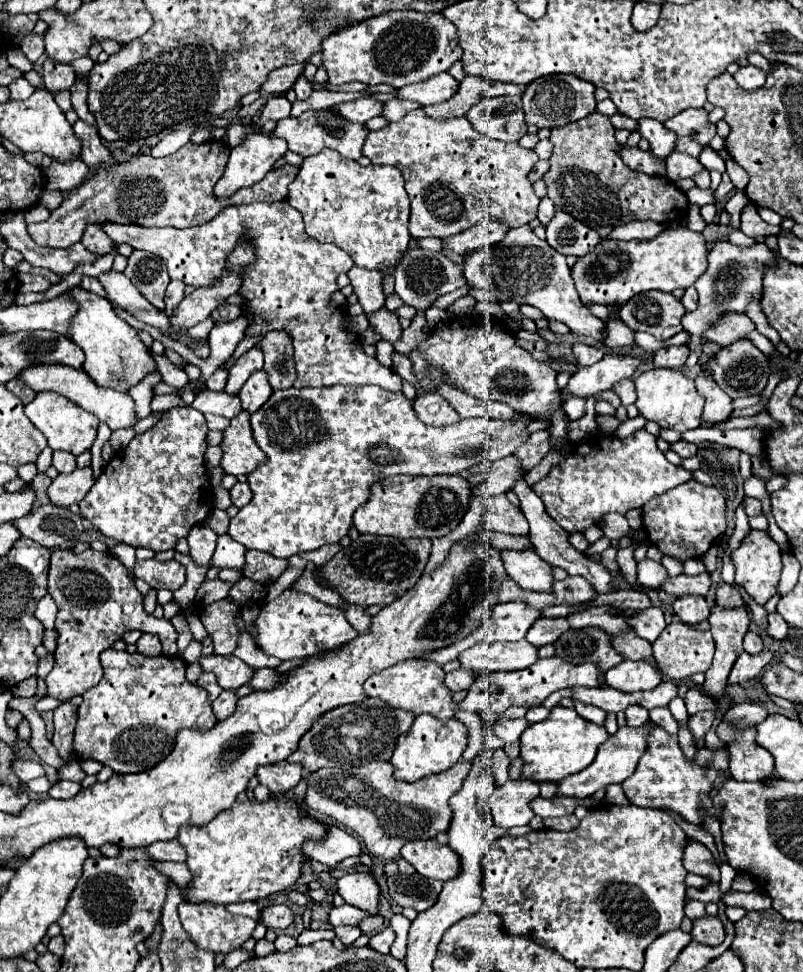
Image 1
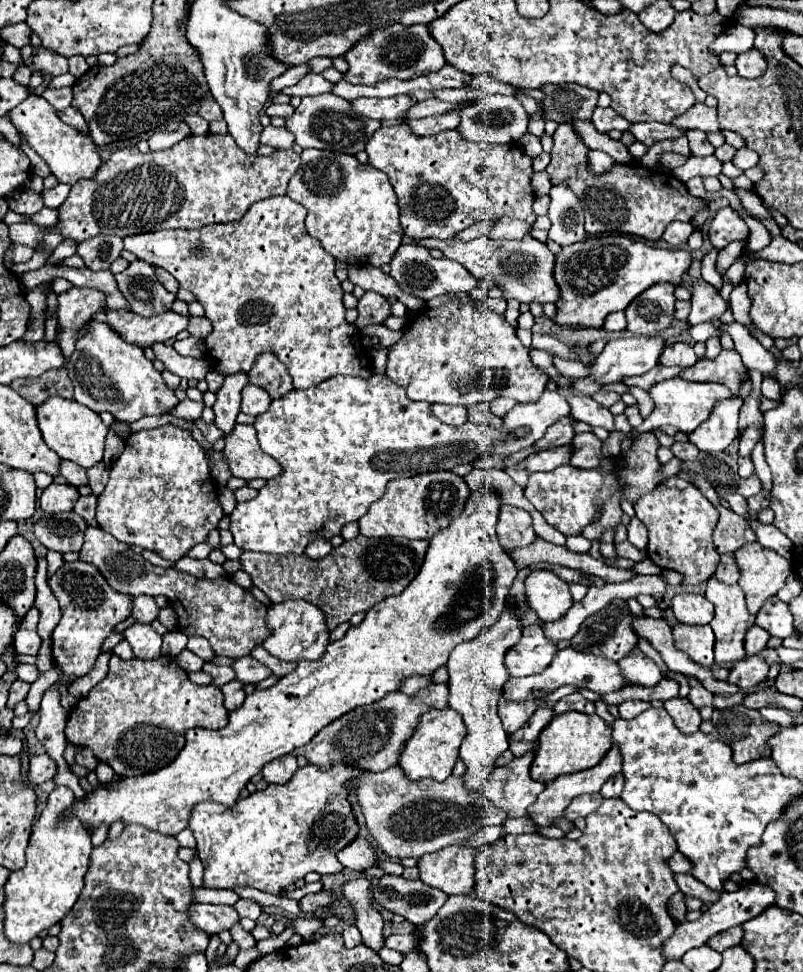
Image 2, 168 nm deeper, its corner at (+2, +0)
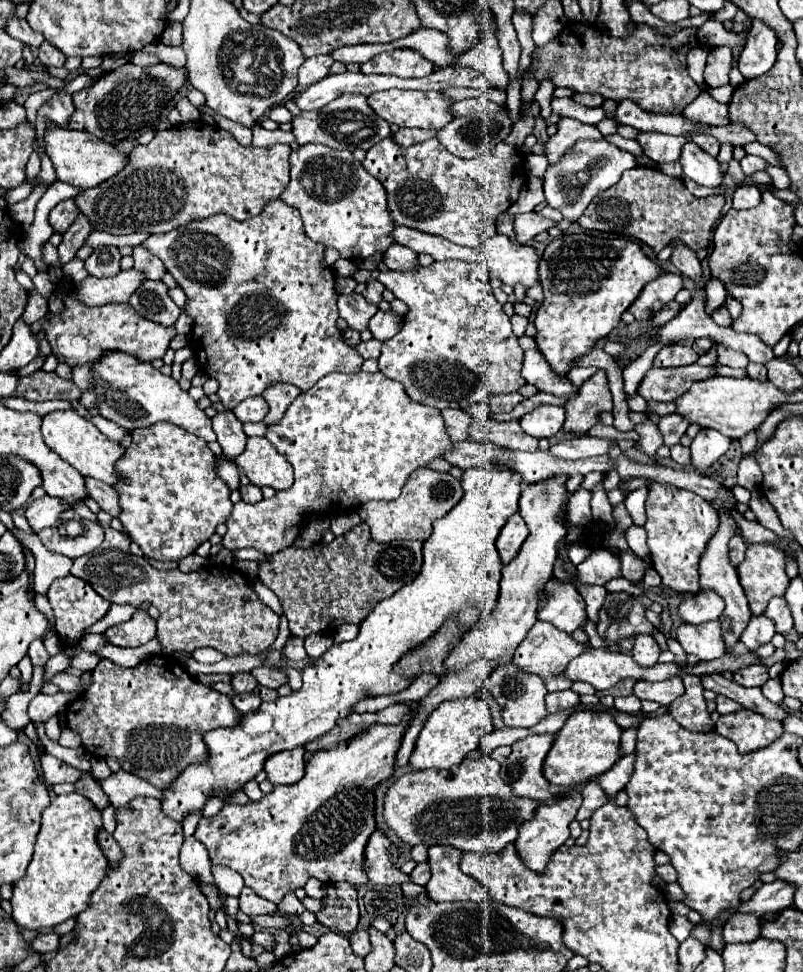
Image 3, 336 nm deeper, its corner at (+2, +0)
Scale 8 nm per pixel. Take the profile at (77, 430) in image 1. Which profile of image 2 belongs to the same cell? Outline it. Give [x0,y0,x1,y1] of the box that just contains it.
[36,398,108,468]

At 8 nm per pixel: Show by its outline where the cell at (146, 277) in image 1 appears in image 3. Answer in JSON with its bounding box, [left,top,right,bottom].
[128,280,182,326]

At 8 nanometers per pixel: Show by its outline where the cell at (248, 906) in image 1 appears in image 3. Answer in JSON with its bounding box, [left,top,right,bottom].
[240,888,276,918]

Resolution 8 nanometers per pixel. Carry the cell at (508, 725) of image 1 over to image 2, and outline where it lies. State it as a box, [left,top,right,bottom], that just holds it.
[498,696,538,734]

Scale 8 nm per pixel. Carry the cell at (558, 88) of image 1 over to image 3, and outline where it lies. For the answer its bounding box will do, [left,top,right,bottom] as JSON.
[572,94,604,108]

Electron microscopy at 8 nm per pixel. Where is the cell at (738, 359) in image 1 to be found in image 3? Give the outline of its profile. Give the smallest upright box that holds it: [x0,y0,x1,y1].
[638,362,718,402]

